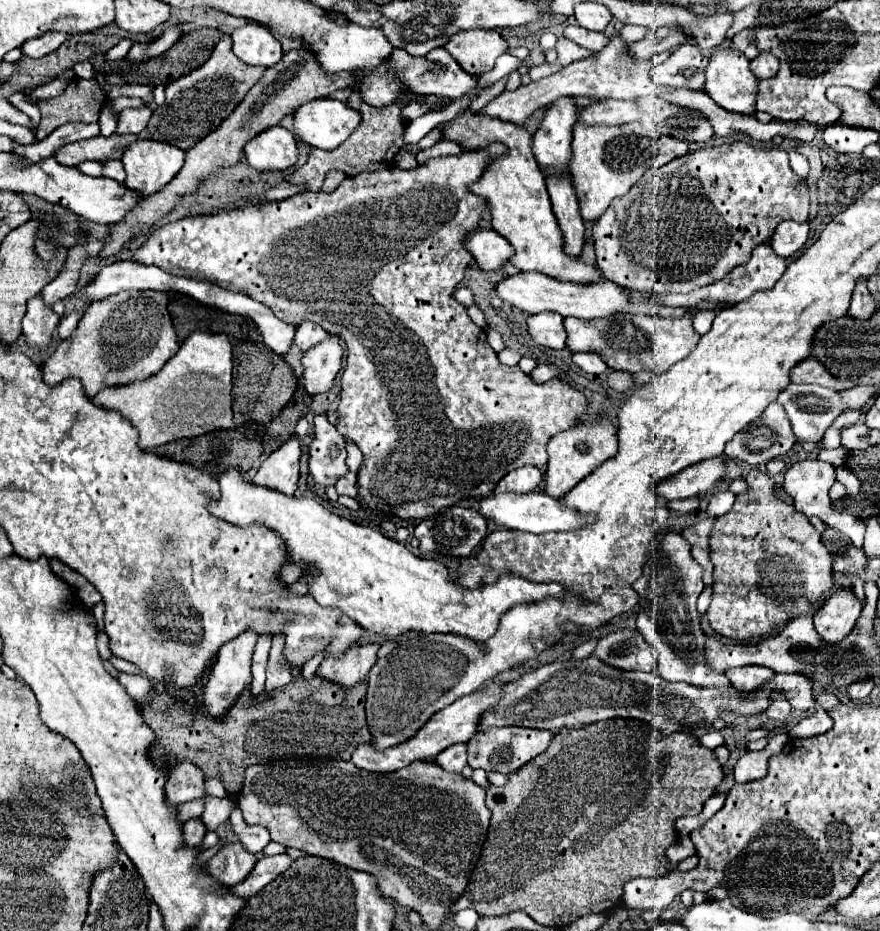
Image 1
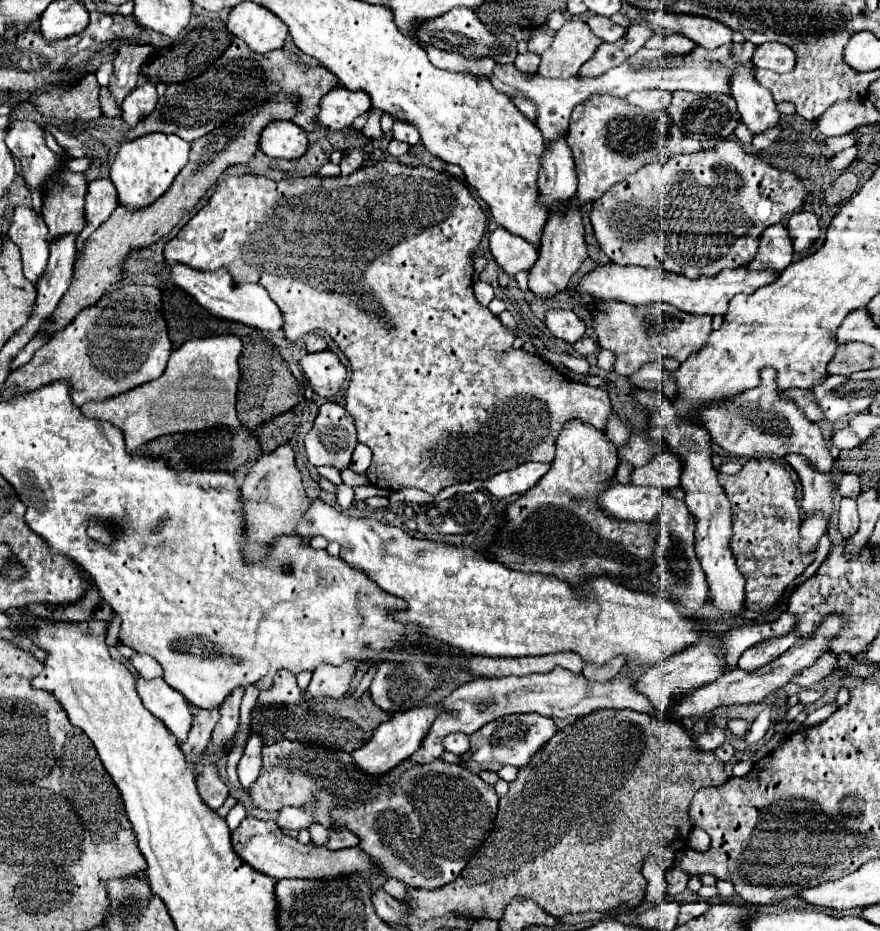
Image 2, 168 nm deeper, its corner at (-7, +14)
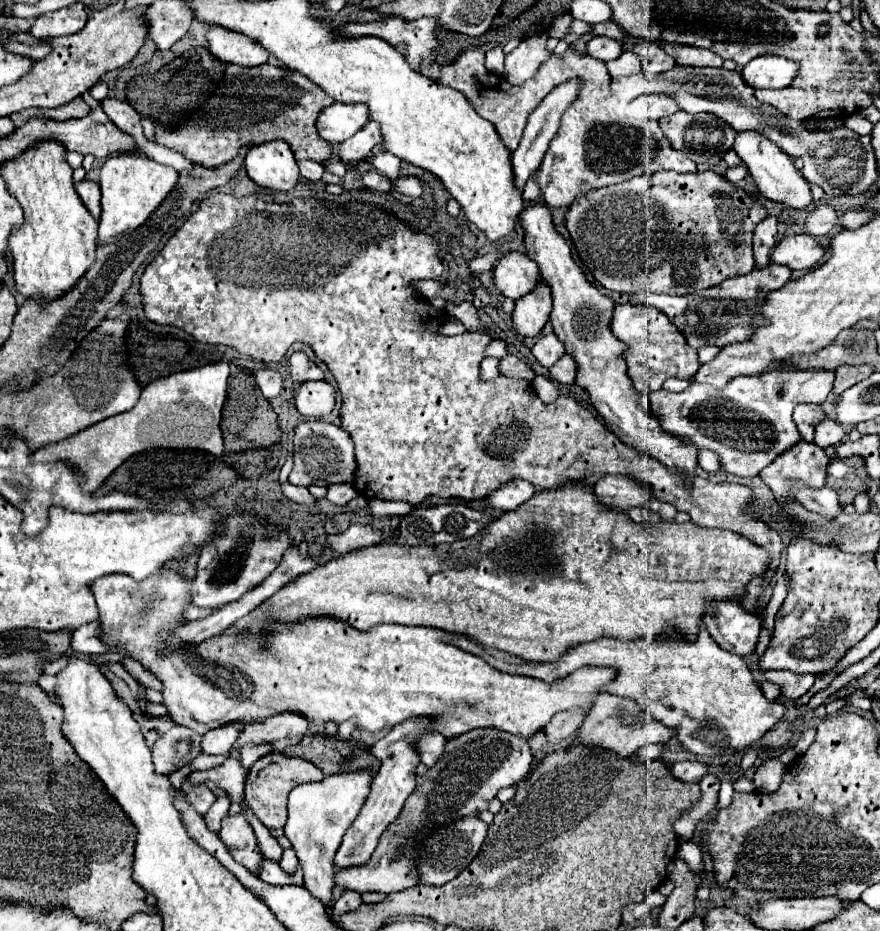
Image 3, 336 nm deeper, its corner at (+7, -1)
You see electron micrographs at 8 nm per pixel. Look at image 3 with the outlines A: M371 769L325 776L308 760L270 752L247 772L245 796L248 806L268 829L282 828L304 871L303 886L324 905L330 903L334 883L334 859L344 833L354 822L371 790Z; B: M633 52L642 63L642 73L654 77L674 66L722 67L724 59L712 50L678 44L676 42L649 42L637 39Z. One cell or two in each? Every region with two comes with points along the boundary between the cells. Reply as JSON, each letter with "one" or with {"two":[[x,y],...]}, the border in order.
{"A":{"two":[[325,776],[319,780],[298,784],[288,793],[286,821],[283,828]]},"B":{"two":[[656,43],[671,56],[676,65]]}}

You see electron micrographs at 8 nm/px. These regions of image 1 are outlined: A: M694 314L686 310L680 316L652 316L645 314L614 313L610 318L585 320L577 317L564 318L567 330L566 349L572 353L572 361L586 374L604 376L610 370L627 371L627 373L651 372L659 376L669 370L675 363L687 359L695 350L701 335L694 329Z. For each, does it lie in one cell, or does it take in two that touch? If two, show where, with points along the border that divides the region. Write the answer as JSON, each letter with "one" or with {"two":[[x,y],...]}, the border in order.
{"A":{"two":[[572,353],[578,351],[595,352],[610,369]]}}

